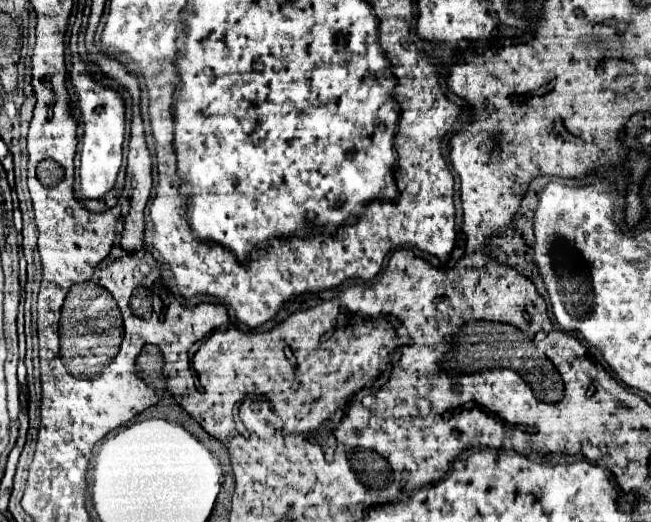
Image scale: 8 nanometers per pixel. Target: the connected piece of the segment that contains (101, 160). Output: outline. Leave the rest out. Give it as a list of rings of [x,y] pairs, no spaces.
[[[81,61],[75,63],[71,77],[75,95],[79,97],[77,109],[83,121],[83,147],[81,147],[81,193],[87,199],[103,199],[115,185],[121,169],[121,143],[125,137],[125,101],[115,91],[105,91],[99,83],[91,81]]]

